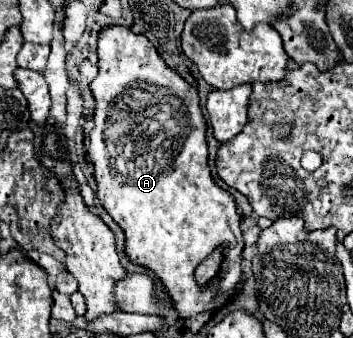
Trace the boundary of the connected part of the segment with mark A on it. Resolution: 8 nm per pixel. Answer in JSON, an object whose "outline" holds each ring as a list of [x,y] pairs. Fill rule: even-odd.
{"outline":[[[104,26],[98,32],[98,70],[98,76],[90,82],[96,110],[88,160],[94,164],[100,204],[124,230],[130,260],[158,274],[180,318],[188,320],[204,310],[214,310],[216,300],[230,296],[242,278],[240,252],[244,242],[236,200],[210,174],[206,120],[198,104],[198,90],[162,60],[156,46],[144,34],[134,34],[126,26]],[[220,244],[226,246],[226,274],[222,272],[206,286],[198,286],[194,278],[196,266]]]}

